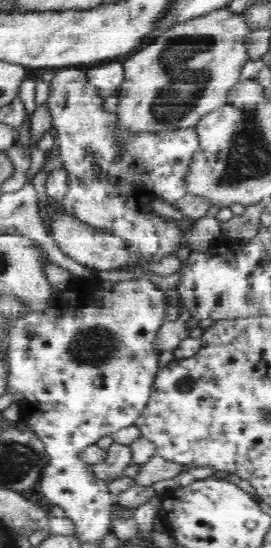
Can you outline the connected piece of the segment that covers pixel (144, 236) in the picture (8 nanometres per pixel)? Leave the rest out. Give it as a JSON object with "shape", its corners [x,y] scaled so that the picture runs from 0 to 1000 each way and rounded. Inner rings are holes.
{"shape":[[[244,124],[207,131],[181,157],[173,190],[192,206],[192,226],[210,235],[229,305],[251,316],[251,349],[225,367],[240,383],[365,422],[458,432],[472,454],[487,454],[494,465],[520,469],[520,474],[590,478],[613,467],[649,465],[657,453],[679,447],[672,420],[605,394],[561,387],[554,372],[568,365],[635,372],[683,354],[675,321],[694,314],[708,286],[734,270],[727,239],[635,237],[590,245],[531,241],[509,248],[450,241],[424,204],[384,197],[384,179],[365,175],[362,164],[325,148],[317,131],[295,124]]]}

